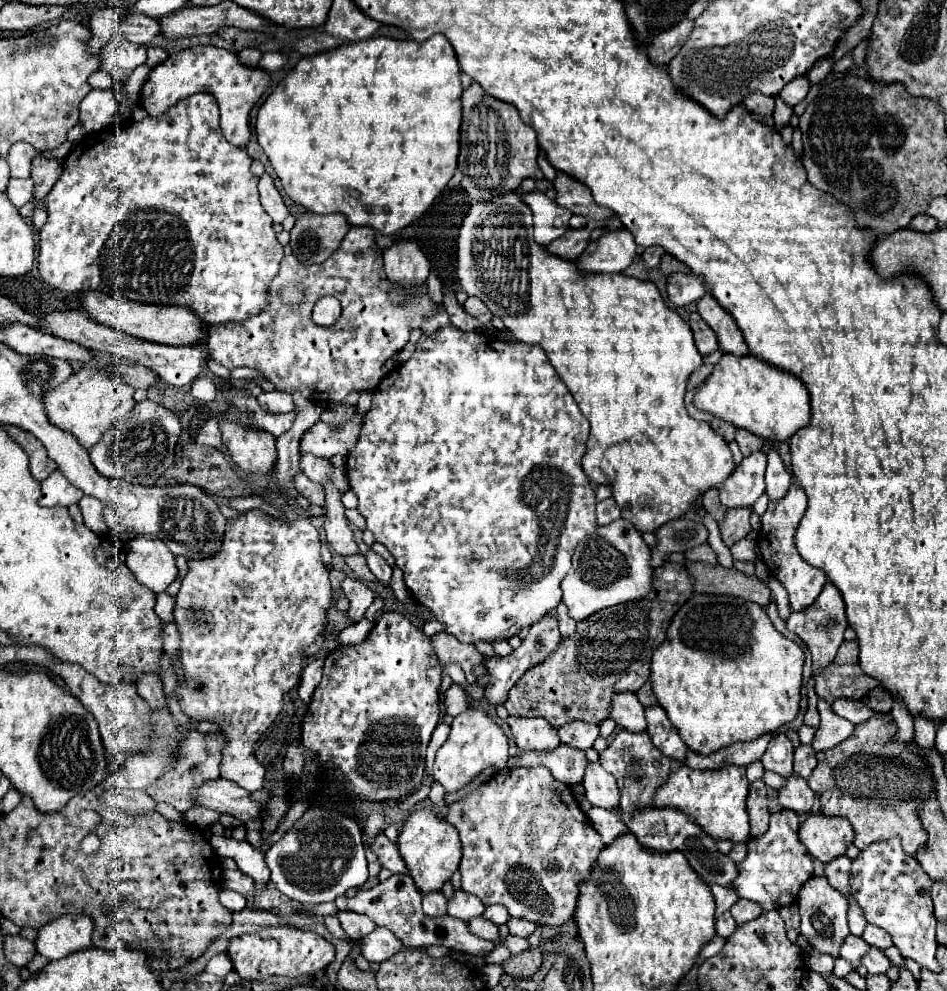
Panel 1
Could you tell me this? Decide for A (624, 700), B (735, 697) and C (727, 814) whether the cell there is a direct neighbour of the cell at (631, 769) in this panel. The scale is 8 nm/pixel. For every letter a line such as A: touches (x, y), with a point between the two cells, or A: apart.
A: touches (633, 731)
B: apart
C: touches (659, 787)

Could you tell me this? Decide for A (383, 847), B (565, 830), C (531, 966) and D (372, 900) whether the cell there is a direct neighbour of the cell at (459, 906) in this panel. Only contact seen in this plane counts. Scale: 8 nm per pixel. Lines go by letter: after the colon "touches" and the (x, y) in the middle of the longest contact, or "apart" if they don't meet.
A: apart
B: touches (474, 895)
C: apart
D: touches (456, 917)

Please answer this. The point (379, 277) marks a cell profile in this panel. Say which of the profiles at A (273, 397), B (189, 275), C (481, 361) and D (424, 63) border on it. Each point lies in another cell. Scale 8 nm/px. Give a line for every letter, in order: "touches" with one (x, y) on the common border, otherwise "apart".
A: touches (283, 390)
B: touches (259, 312)
C: touches (378, 383)
D: touches (366, 226)

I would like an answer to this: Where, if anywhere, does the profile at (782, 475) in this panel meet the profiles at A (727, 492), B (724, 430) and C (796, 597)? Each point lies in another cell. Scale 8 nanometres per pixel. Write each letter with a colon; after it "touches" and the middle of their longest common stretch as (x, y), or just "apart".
A: touches (765, 472)
B: apart
C: touches (784, 493)

